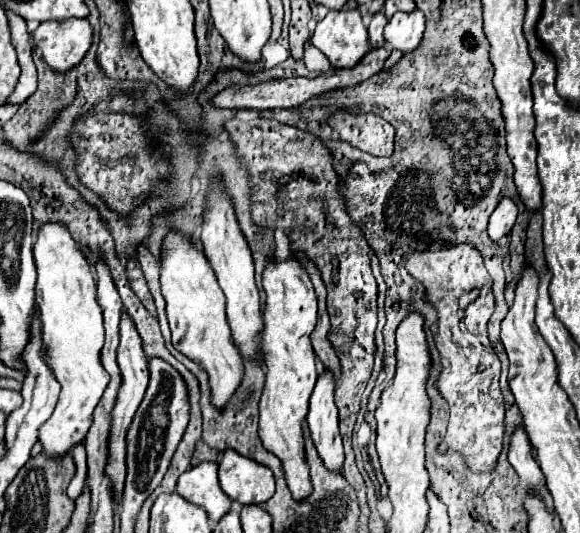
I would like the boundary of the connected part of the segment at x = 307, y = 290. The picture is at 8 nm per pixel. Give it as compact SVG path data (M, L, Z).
M294 253L282 261L278 261L274 255L268 255L262 273L262 285L266 291L266 303L262 313L264 329L260 349L262 363L266 367L266 383L258 403L258 433L266 449L282 459L286 481L294 499L306 499L312 493L312 483L308 465L304 463L302 421L306 419L308 399L318 377L310 345L310 333L316 325L316 295L306 267Z

